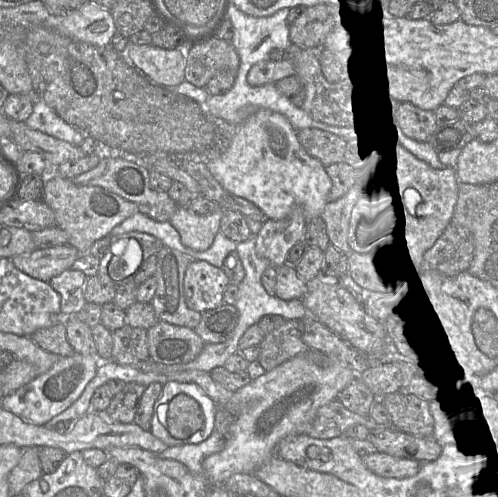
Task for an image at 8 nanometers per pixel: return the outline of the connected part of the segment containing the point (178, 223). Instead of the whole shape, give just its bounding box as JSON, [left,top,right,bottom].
[169,207,224,251]

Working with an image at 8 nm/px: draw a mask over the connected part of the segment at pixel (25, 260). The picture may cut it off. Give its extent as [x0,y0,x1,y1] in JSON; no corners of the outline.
[11,244,80,282]

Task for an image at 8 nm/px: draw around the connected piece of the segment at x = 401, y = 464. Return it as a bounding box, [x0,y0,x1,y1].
[362,452,421,478]

